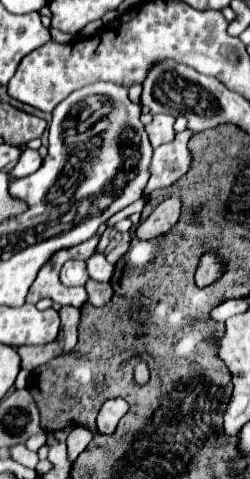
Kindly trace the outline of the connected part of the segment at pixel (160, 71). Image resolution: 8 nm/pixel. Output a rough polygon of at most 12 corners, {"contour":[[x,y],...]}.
{"contour":[[157,63],[141,101],[201,133],[229,123],[229,89],[187,65]]}

